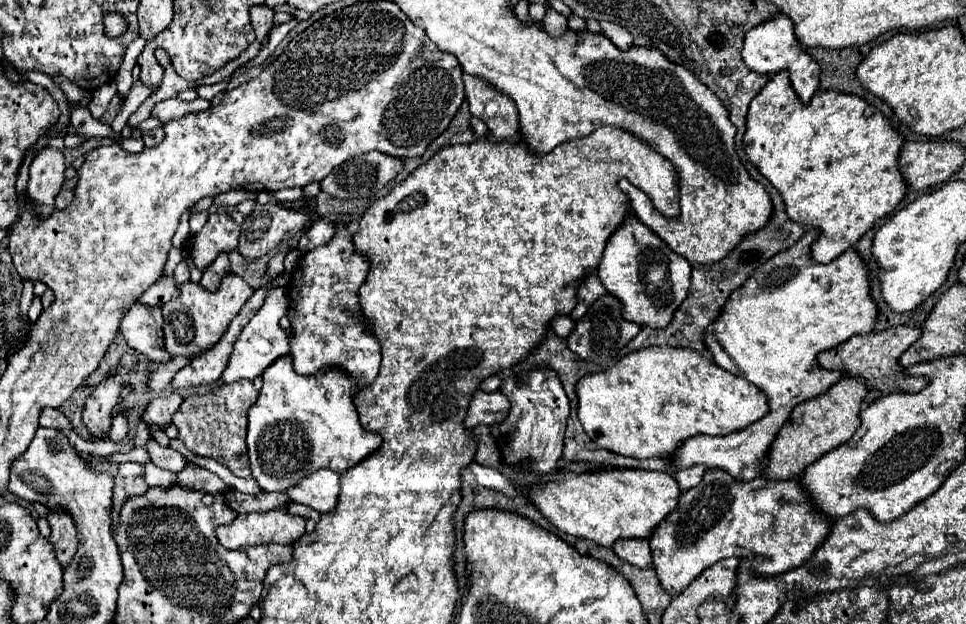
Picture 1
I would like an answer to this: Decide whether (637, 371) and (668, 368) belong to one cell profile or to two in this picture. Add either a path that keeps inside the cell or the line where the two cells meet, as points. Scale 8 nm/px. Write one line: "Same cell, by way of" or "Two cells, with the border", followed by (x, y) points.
Same cell, by way of (653, 369)

